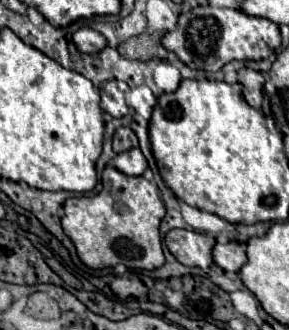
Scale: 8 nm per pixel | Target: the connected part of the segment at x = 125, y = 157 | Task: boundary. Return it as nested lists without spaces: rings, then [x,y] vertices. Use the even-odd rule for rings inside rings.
[[[131,148],[127,152],[117,154],[113,158],[113,166],[127,176],[143,176],[143,172],[147,170],[147,160],[139,148]]]

